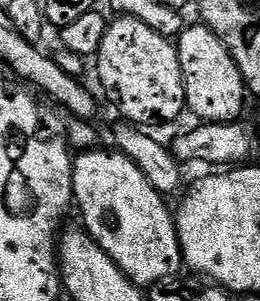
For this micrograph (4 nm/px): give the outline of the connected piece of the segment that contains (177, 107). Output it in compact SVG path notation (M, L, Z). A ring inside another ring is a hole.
M117 16L114 21L106 27L95 57L97 76L110 102L117 104L118 110L125 115L122 117L134 126L169 124L179 119L187 105L185 75L176 43L130 16Z

